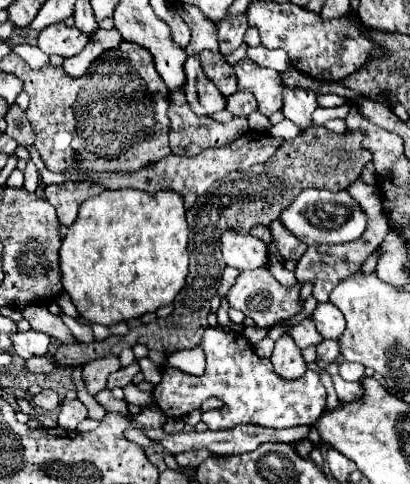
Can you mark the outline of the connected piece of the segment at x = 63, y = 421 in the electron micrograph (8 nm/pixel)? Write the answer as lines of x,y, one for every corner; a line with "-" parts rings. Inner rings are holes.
67,398
61,402
61,412
59,412
59,420
57,420
61,428
73,430
85,418
87,418
87,408
83,402
67,400

